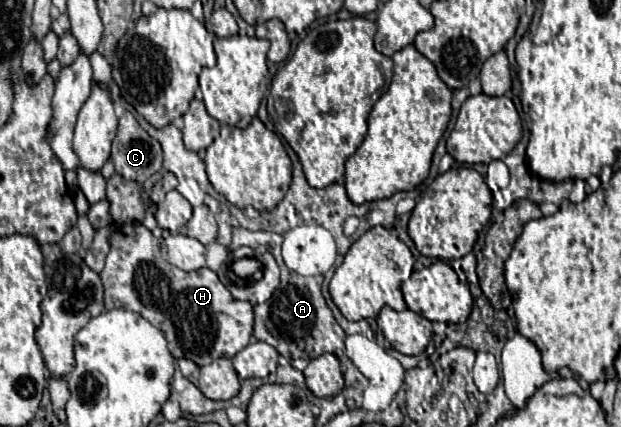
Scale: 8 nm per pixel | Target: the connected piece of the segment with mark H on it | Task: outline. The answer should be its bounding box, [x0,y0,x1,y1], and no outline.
[100,224,252,366]

